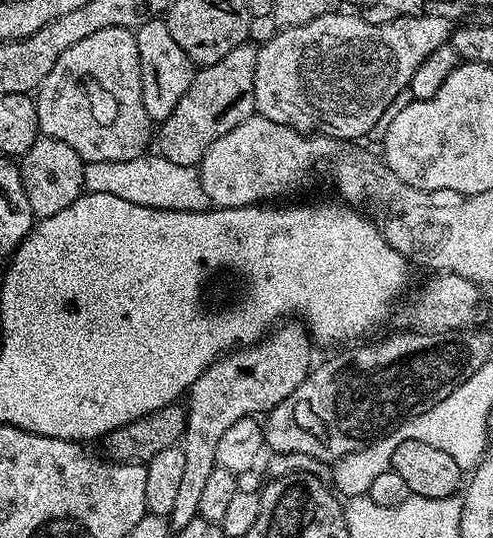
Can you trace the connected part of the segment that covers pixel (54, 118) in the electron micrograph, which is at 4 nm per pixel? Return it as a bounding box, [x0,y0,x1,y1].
[34,26,153,163]

